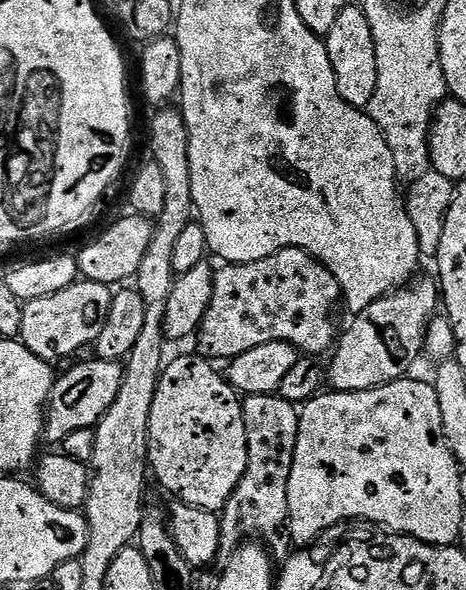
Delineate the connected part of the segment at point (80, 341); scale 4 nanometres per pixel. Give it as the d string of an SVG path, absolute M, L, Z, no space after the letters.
M79 280L74 285L56 292L56 296L40 296L22 307L22 332L20 341L45 362L57 363L57 358L66 358L85 346L93 347L110 311L111 287L99 282Z

